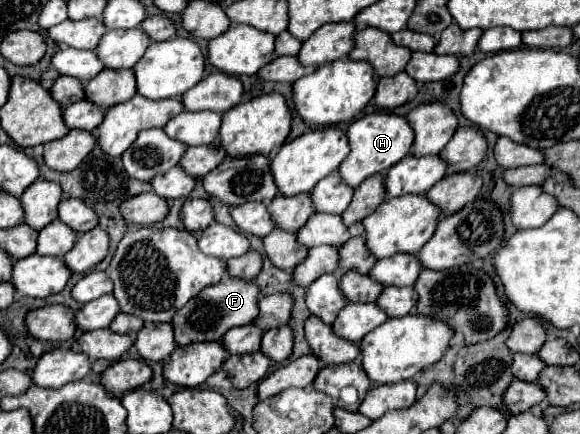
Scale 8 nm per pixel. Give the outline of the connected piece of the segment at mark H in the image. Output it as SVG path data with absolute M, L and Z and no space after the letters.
M370 113L364 115L360 119L356 119L350 127L348 127L348 145L350 145L350 153L348 157L340 163L338 167L338 175L340 179L356 189L366 177L372 177L376 173L384 173L388 171L392 165L396 165L402 157L408 155L412 141L414 141L414 131L408 125L408 121L400 115L392 115L392 113Z

